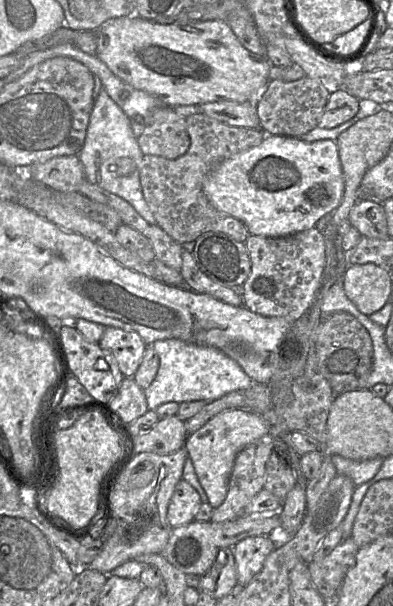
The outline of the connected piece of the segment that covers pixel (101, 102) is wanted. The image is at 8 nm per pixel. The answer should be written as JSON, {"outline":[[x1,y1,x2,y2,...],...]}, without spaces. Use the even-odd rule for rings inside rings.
{"outline":[[102,86,90,115,84,146,77,155,83,165,85,178,91,184,128,202,148,223,156,224,155,217,144,199,140,183,139,169,144,156,133,134,129,117,109,97],[123,157,134,160,136,170,129,175,118,176,112,173,109,167]]}

